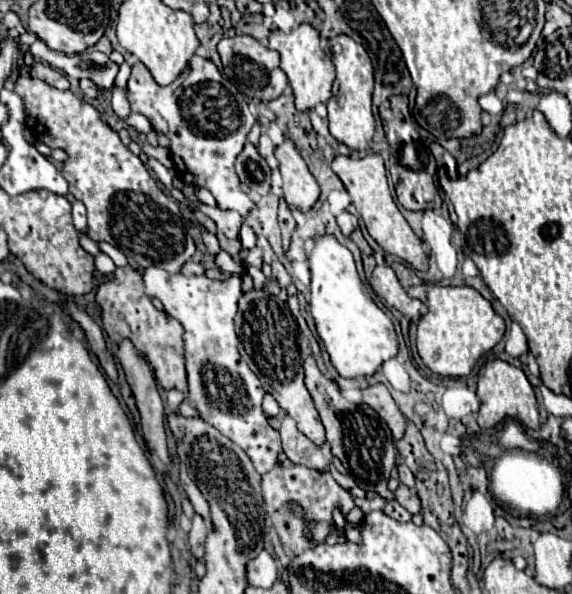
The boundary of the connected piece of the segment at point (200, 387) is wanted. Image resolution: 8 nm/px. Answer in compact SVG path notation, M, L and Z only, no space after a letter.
M156 266L144 268L142 278L146 294L158 298L164 304L166 314L184 326L188 400L194 402L202 420L212 424L250 456L258 474L268 472L278 462L282 446L280 434L268 424L268 418L262 412L262 384L238 352L234 316L242 296L242 278L232 274L228 280L210 280L208 276L168 274Z

